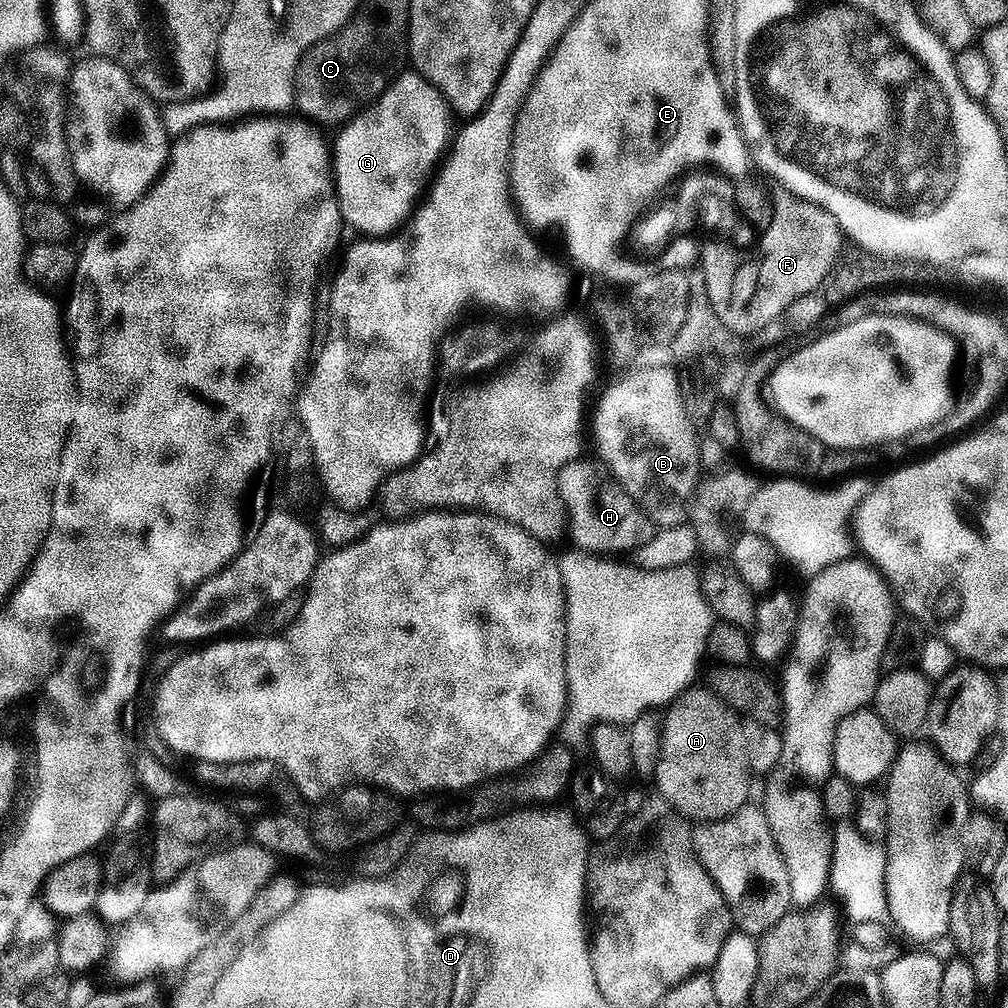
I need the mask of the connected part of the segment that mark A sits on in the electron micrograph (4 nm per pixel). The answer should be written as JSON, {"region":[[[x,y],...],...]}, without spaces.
{"region":[[[689,686],[667,705],[662,716],[660,730],[660,757],[656,763],[654,779],[659,799],[665,800],[673,812],[692,822],[720,820],[732,812],[737,812],[748,803],[747,782],[750,775],[746,758],[744,725],[741,717],[733,712],[715,691],[707,687]]]}

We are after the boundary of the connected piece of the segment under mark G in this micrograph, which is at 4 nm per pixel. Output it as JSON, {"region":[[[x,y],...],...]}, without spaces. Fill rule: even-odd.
{"region":[[[407,71],[365,112],[358,113],[341,130],[336,144],[334,140],[334,183],[343,223],[347,227],[349,224],[350,227],[357,228],[360,234],[368,238],[384,238],[395,233],[413,215],[434,169],[441,163],[450,144],[450,109],[444,96],[419,72]]]}

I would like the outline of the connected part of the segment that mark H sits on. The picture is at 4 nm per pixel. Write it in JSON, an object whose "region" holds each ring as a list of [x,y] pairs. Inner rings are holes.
{"region":[[[575,458],[560,467],[556,485],[564,503],[566,532],[577,549],[593,554],[632,554],[636,548],[649,542],[654,533],[652,519],[613,482],[595,463]]]}

